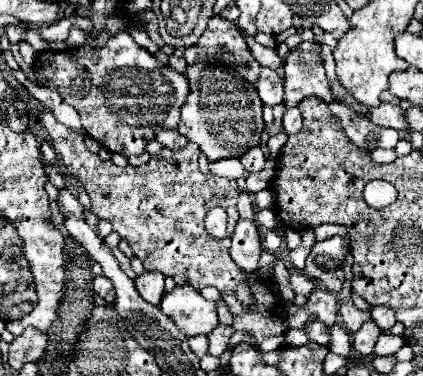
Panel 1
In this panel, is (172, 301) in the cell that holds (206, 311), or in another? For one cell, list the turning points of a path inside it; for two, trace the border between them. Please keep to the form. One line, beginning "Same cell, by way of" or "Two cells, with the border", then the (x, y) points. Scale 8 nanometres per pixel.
Same cell, by way of (191, 304)

